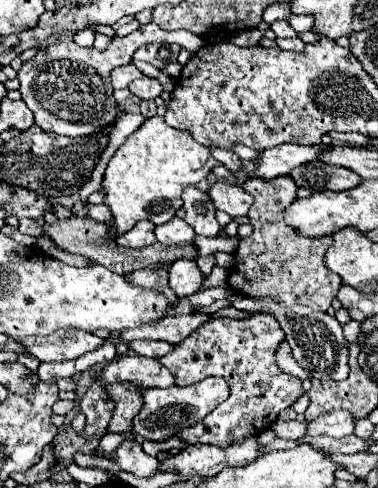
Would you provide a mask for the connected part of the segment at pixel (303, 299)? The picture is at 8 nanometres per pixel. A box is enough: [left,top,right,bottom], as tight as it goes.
[230,176,342,312]

